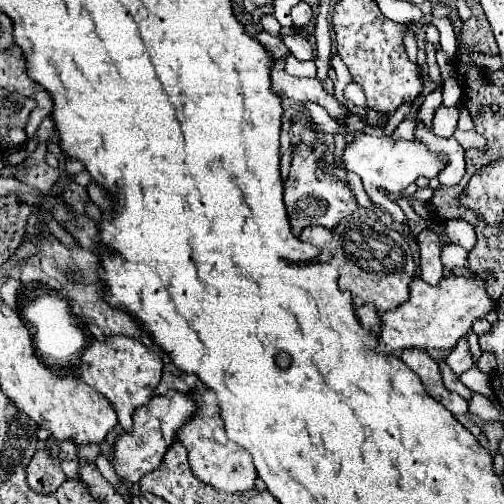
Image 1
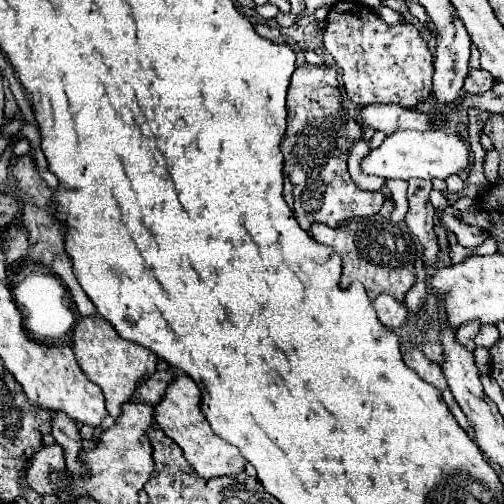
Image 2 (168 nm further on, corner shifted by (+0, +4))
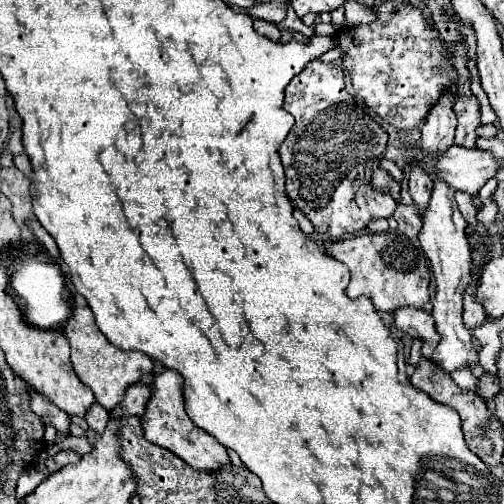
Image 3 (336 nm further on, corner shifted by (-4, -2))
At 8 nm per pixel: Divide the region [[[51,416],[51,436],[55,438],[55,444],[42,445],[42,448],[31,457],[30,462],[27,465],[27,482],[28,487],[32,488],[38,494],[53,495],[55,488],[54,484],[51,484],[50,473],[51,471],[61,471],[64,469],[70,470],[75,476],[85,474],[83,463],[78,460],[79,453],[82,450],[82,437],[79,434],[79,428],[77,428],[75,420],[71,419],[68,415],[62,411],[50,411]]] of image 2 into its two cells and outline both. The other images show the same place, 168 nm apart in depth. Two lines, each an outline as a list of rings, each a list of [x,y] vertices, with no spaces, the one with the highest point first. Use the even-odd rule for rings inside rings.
[[[50,411],[51,436],[55,442],[64,450],[66,469],[75,476],[85,474],[83,463],[78,460],[82,450],[82,437],[79,434],[75,420],[71,419],[62,411]]]
[[[59,444],[42,445],[42,448],[31,457],[27,465],[28,487],[38,494],[53,495],[55,488],[51,484],[51,471],[61,471],[66,469],[66,460],[63,448]]]

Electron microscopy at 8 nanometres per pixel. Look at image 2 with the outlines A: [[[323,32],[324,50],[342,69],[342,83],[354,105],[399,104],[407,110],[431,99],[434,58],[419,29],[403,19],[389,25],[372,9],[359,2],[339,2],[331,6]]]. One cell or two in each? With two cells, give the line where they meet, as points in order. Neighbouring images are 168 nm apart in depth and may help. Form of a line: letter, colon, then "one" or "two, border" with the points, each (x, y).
A: one

